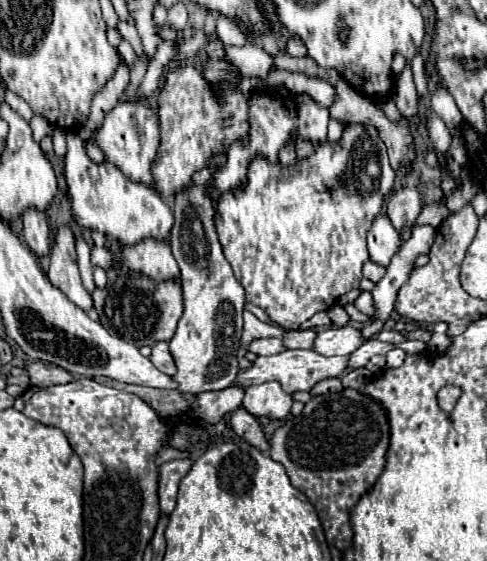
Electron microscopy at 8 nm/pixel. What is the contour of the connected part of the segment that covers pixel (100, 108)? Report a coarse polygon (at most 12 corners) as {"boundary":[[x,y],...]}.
{"boundary":[[129,68],[115,76],[95,94],[91,114],[79,136],[85,144],[99,130],[105,114],[115,108],[129,84]]}

